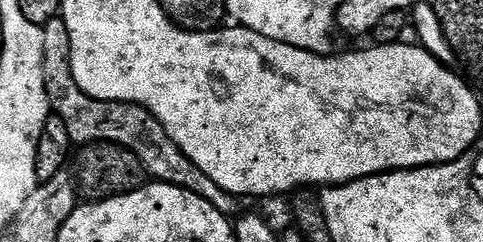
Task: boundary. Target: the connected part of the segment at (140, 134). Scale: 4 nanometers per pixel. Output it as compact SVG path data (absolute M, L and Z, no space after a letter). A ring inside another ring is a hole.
M62 16L55 17L52 21L48 21L42 26L43 38L45 39L45 55L43 56L43 74L45 75L45 91L47 92L47 100L51 103L54 116L65 119L65 127L69 127L69 135L72 142L76 146L82 147L91 144L92 141L112 141L118 145L125 146L129 151L133 151L137 155L137 159L141 159L141 163L147 168L148 174L156 182L165 185L176 185L182 189L193 191L197 195L201 195L209 203L213 203L213 207L217 207L217 211L228 215L234 214L237 199L231 193L227 193L221 187L217 187L217 183L213 183L213 179L209 179L209 175L205 175L196 165L187 158L177 147L177 143L173 143L173 139L169 137L165 131L165 127L156 119L155 116L143 105L131 105L125 101L98 101L89 95L85 95L85 91L81 91L81 87L77 87L77 83L73 79L73 71L71 70L71 44L69 43L69 31L67 30L67 22Z

